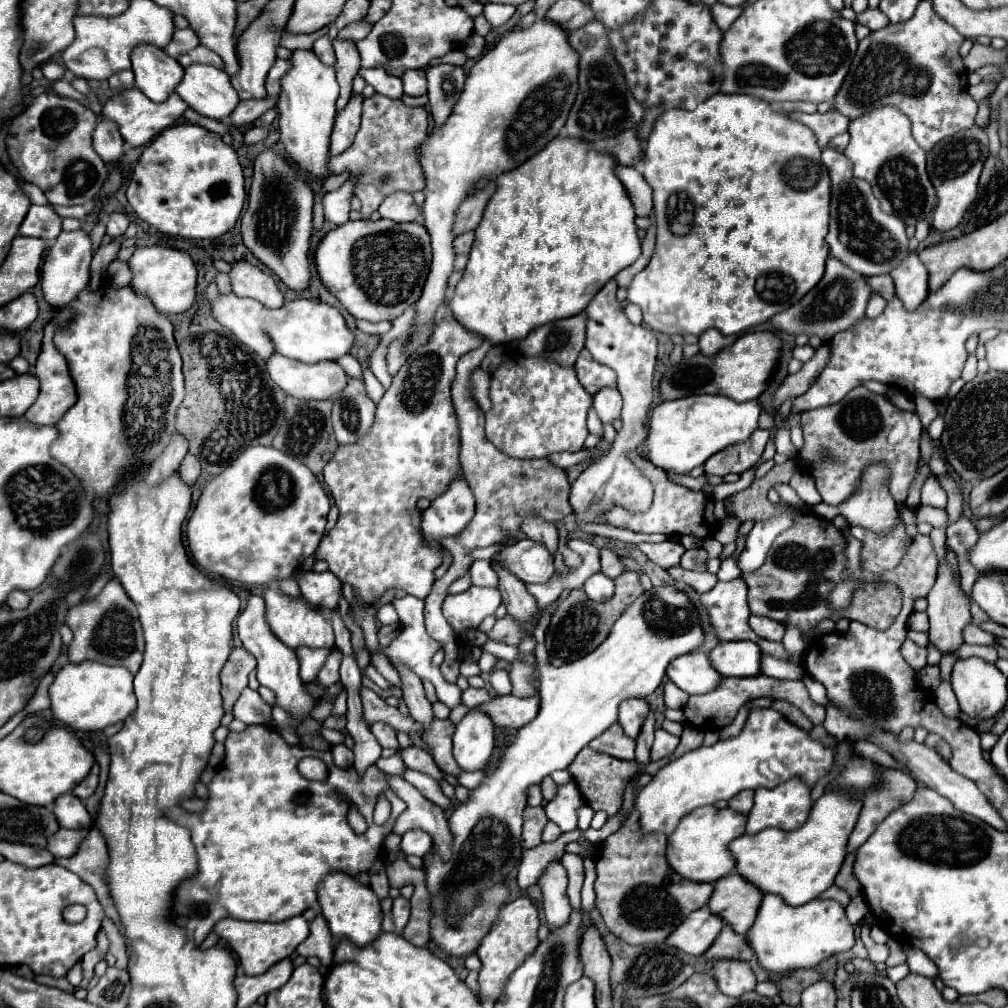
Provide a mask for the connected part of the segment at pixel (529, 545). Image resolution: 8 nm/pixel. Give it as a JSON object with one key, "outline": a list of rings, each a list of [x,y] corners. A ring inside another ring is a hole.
{"outline":[[[519,539],[511,545],[505,545],[499,561],[523,583],[545,583],[555,571],[553,557],[547,547],[531,539]]]}

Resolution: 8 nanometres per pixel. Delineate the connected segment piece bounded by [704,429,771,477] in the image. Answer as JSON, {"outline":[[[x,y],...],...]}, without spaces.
{"outline":[[[755,429],[747,441],[733,443],[731,447],[707,459],[704,464],[705,473],[721,475],[721,477],[727,473],[743,473],[745,469],[753,467],[761,459],[769,435],[771,435],[769,431]]]}

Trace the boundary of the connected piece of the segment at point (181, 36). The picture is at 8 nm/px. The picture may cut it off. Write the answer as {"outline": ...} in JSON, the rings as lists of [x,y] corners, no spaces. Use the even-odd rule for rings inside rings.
{"outline":[[[187,27],[187,29],[177,29],[175,35],[173,35],[173,39],[171,39],[171,43],[167,45],[165,53],[167,53],[169,57],[177,59],[179,55],[195,49],[197,45],[199,45],[199,39],[197,39],[195,31],[191,31],[189,27]]]}

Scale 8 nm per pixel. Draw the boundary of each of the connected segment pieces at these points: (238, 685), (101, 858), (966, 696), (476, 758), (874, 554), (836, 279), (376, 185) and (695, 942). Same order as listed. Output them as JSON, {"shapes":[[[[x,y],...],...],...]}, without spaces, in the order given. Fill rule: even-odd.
{"shapes":[[[[233,647],[223,671],[221,671],[221,695],[225,711],[231,711],[235,701],[239,699],[241,691],[247,687],[247,675],[255,669],[255,657],[245,651],[243,647]]],[[[91,829],[89,835],[87,835],[87,839],[83,841],[83,845],[79,847],[77,855],[73,855],[71,859],[59,859],[59,865],[63,865],[65,869],[73,871],[87,885],[93,887],[99,903],[105,909],[105,915],[109,919],[113,919],[113,923],[117,923],[119,931],[123,933],[123,927],[119,925],[119,915],[115,911],[115,905],[111,903],[111,897],[107,893],[107,887],[101,881],[101,871],[107,865],[107,847],[103,845],[103,837],[99,835],[99,831]]],[[[957,659],[953,665],[953,673],[951,673],[951,685],[953,691],[957,695],[959,707],[961,711],[975,721],[987,721],[993,719],[1007,701],[1007,677],[1001,675],[1001,671],[991,665],[991,663],[983,663],[981,659]]],[[[471,709],[453,735],[453,757],[463,771],[479,771],[491,757],[495,725],[485,711]]],[[[899,515],[899,523],[889,533],[873,533],[863,527],[851,527],[850,534],[863,543],[861,547],[861,569],[881,575],[883,571],[895,569],[909,547],[909,535]]],[[[829,257],[825,275],[817,283],[817,287],[813,287],[801,301],[791,305],[789,309],[777,313],[771,319],[771,327],[777,331],[783,331],[783,333],[791,333],[795,337],[805,333],[807,337],[819,337],[821,341],[825,341],[825,339],[829,341],[839,331],[855,329],[855,325],[865,317],[865,307],[867,307],[871,293],[873,293],[873,289],[869,289],[867,281],[861,273],[853,271],[843,261]]],[[[375,93],[373,97],[363,101],[363,113],[361,113],[361,127],[355,135],[353,145],[343,151],[341,155],[335,155],[329,159],[329,169],[339,175],[343,169],[349,169],[351,175],[361,175],[359,185],[355,195],[361,201],[361,213],[365,219],[369,219],[369,215],[373,211],[377,211],[379,203],[391,195],[393,191],[407,191],[407,193],[415,193],[415,191],[423,191],[425,189],[425,173],[423,167],[419,163],[419,145],[427,139],[427,111],[423,107],[407,107],[401,99],[387,99],[379,93]]],[[[701,907],[689,913],[685,921],[677,925],[675,931],[665,939],[665,943],[689,955],[703,955],[719,935],[721,927],[723,921],[711,915],[707,907]]]]}

